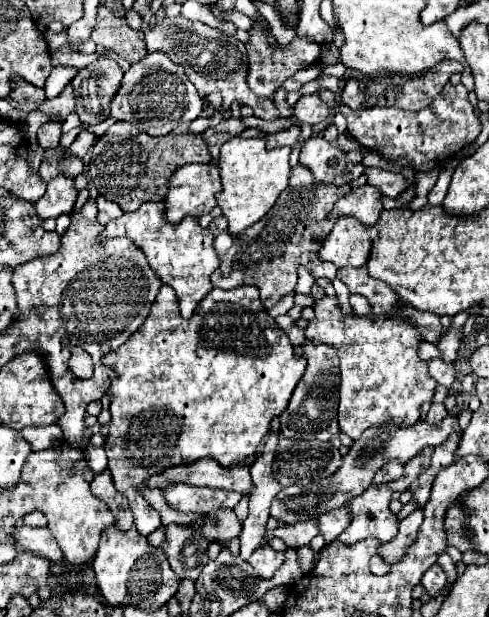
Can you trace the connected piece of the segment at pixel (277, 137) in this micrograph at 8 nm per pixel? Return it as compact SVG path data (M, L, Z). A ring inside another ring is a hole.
M293 125L290 128L286 129L286 131L279 133L266 133L264 136L264 140L266 141L268 149L283 146L292 147L292 145L294 145L294 143L296 143L298 139L300 139L300 127L298 127L298 125Z

